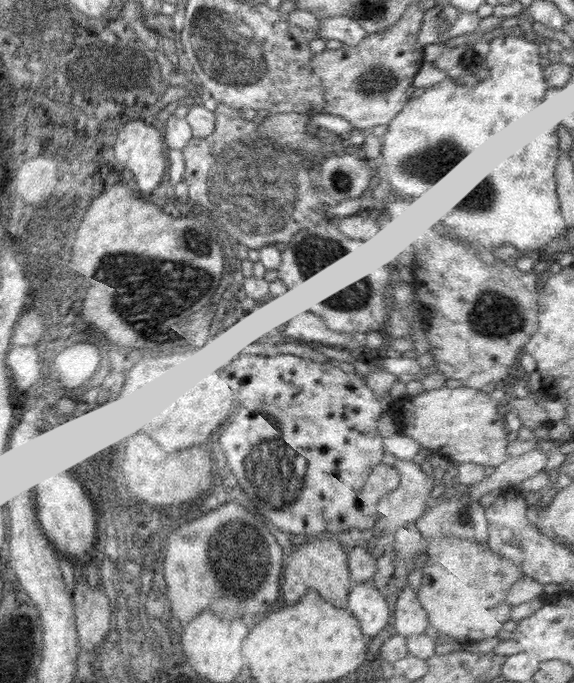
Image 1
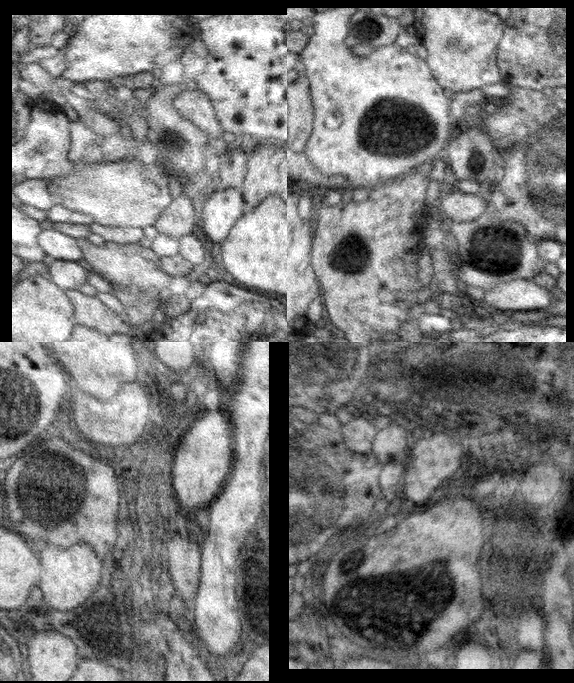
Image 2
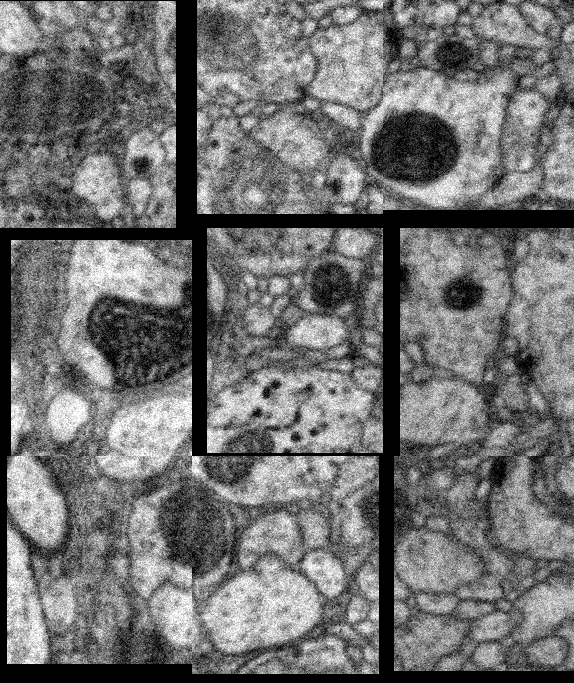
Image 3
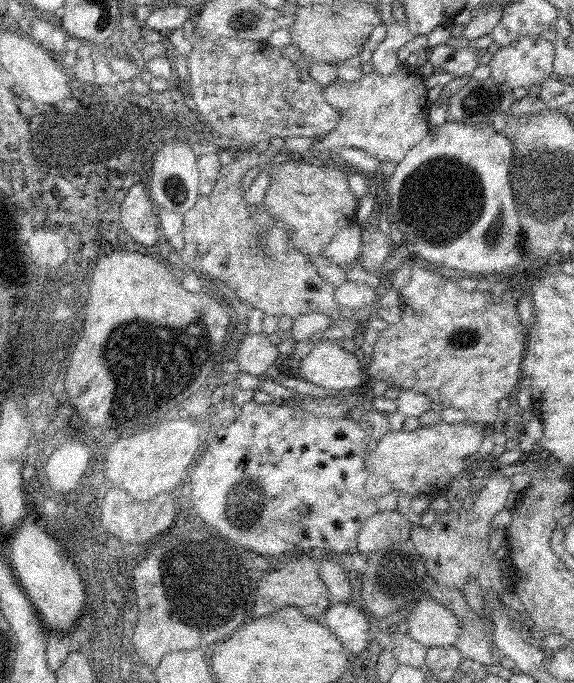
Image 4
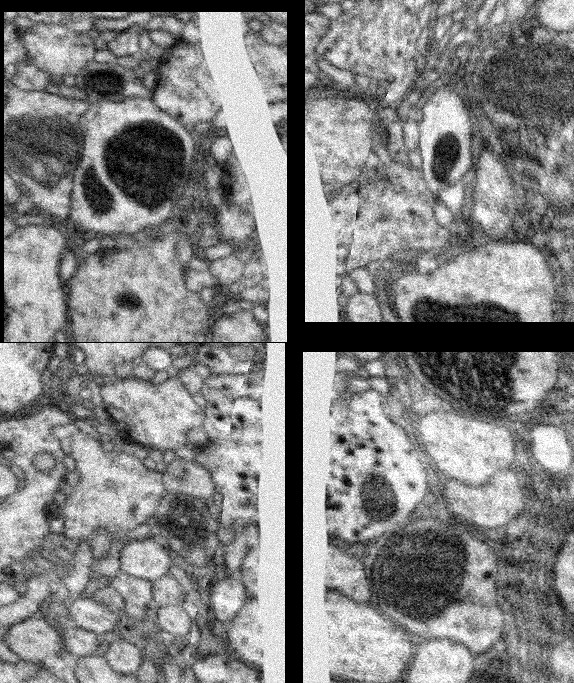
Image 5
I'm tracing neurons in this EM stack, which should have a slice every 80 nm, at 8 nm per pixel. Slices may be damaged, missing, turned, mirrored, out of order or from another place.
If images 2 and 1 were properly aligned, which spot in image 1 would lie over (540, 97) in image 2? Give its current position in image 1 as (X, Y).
(274, 120)

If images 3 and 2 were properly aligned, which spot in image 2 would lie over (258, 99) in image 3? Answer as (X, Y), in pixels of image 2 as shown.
(551, 85)

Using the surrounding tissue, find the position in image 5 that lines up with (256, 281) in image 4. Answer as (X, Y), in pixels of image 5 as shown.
(366, 241)

